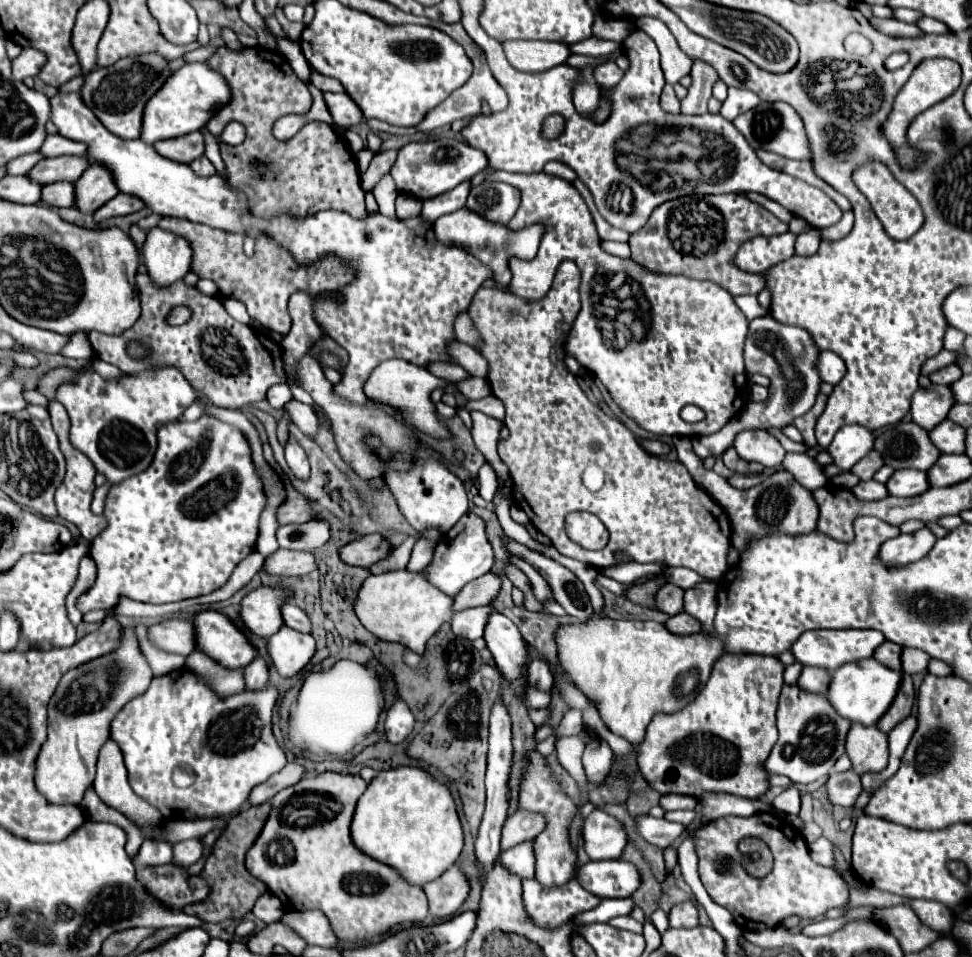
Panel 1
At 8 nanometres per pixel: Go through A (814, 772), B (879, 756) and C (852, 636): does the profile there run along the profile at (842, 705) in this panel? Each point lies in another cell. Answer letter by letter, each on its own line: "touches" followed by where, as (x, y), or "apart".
A: touches (836, 710)
B: touches (863, 724)
C: touches (850, 662)

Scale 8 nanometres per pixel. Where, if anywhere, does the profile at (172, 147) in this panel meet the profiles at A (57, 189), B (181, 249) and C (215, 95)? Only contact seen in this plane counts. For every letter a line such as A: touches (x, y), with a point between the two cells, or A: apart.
A: apart
B: apart
C: touches (176, 136)

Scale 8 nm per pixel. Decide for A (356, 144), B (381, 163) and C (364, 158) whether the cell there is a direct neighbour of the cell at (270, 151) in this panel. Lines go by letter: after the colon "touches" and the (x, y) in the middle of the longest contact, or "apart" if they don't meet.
A: touches (347, 144)
B: touches (360, 183)
C: touches (356, 164)

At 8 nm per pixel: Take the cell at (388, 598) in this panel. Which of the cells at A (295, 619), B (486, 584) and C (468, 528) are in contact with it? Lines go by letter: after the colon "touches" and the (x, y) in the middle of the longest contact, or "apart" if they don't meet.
A: apart
B: touches (451, 605)
C: touches (436, 586)

